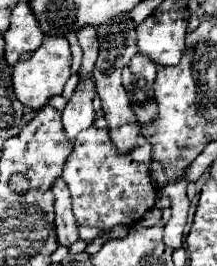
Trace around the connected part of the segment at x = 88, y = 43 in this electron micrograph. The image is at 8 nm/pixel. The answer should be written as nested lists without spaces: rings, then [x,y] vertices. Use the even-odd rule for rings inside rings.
[[[81,27],[77,33],[77,41],[83,49],[83,65],[79,69],[79,79],[91,79],[95,61],[97,61],[97,51],[99,51],[99,43],[97,43],[97,33],[95,27]]]

